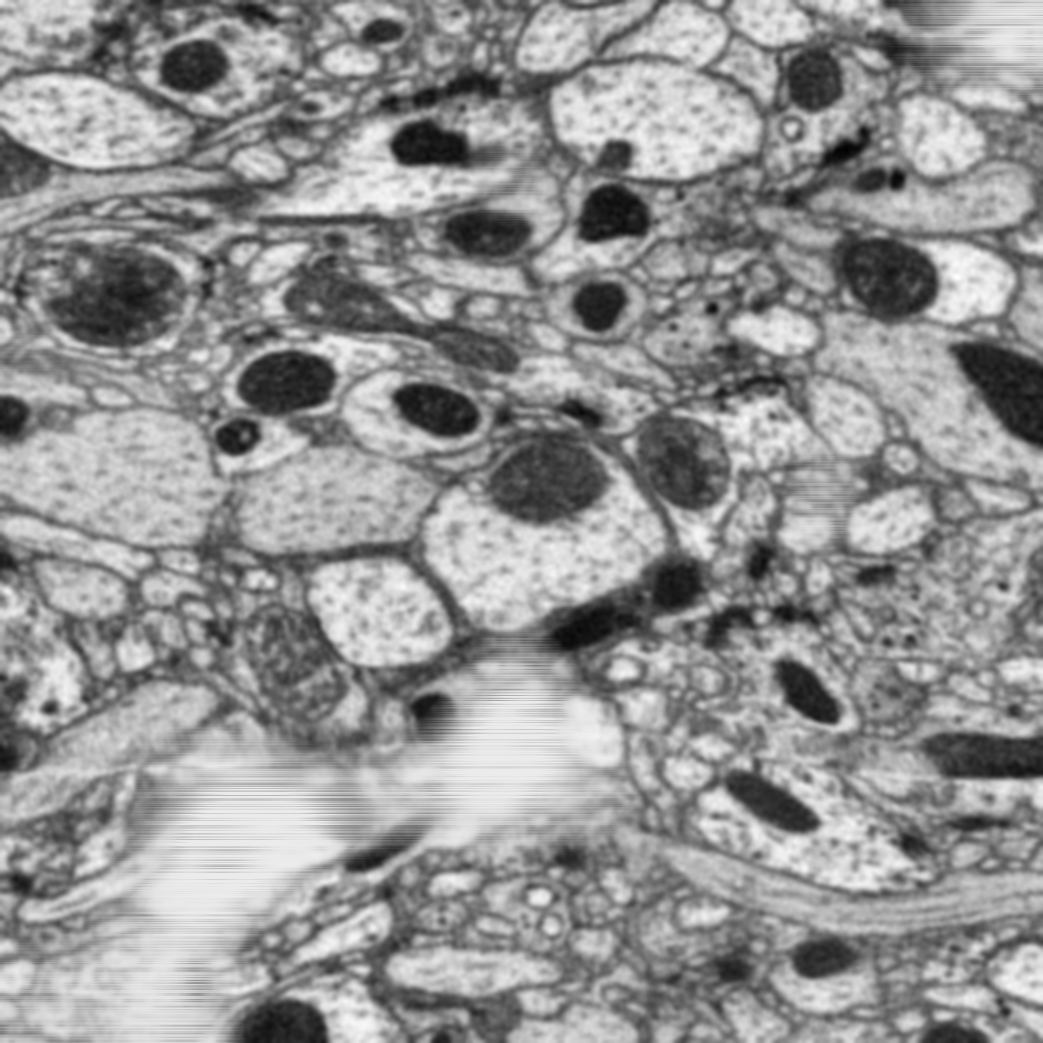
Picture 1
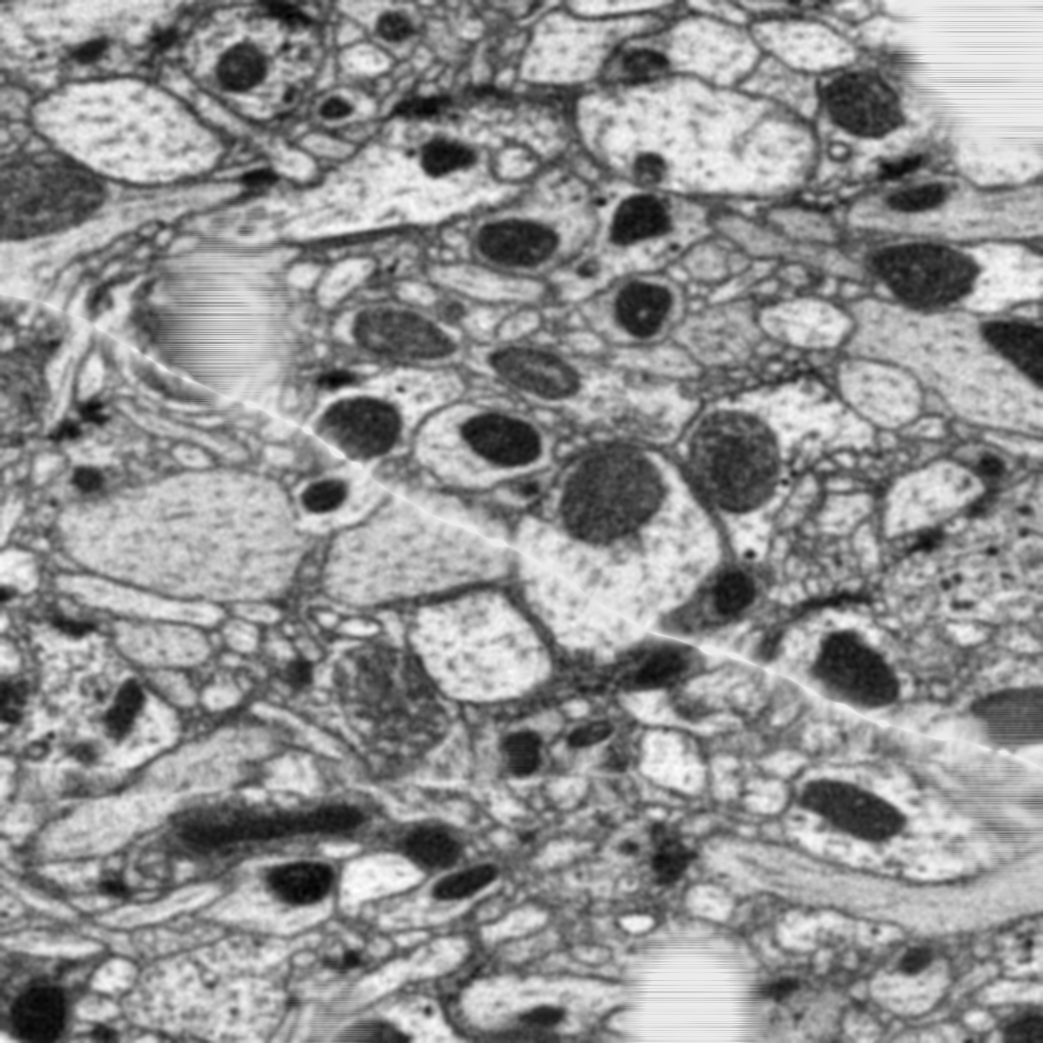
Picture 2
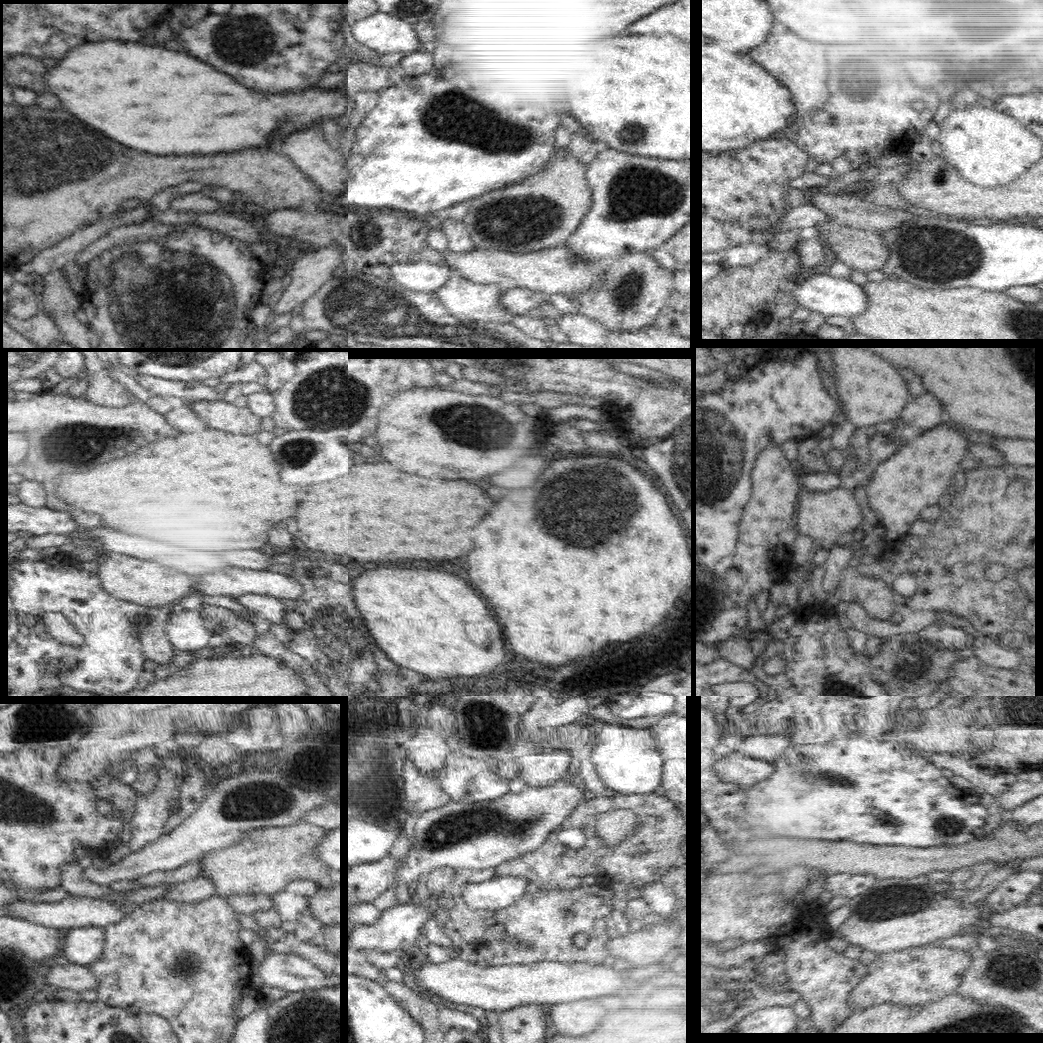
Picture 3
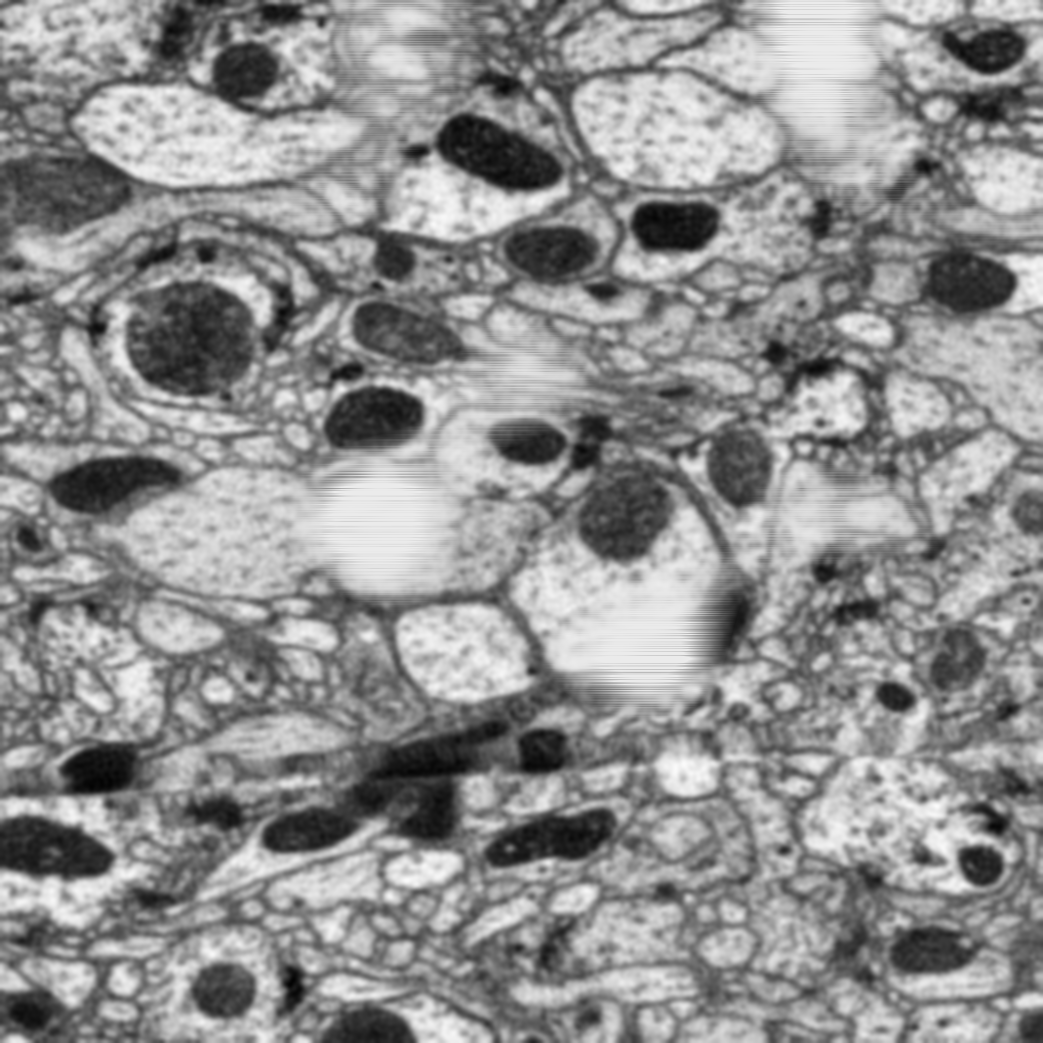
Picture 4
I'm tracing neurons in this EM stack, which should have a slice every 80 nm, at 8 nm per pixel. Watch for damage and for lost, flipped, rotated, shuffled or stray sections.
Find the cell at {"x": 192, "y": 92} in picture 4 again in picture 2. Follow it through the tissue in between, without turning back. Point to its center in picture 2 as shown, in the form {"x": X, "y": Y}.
{"x": 127, "y": 129}

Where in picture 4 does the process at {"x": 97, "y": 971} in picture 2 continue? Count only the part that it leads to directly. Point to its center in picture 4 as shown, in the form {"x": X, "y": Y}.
{"x": 122, "y": 979}

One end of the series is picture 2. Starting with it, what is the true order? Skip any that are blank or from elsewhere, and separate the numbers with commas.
2, 1, 3, 4

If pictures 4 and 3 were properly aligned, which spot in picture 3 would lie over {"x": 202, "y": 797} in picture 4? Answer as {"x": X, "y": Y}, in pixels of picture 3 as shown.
{"x": 160, "y": 751}

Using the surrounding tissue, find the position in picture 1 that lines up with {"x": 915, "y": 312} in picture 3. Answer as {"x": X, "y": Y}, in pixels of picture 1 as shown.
{"x": 884, "y": 351}

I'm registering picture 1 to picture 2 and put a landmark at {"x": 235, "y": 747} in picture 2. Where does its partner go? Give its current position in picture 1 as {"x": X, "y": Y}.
{"x": 146, "y": 717}

